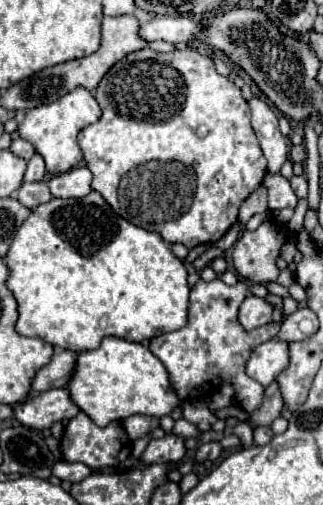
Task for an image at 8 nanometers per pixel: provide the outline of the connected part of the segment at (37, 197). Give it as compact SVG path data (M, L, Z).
M31 182L31 184L21 184L17 192L17 200L27 206L27 208L37 208L43 202L51 200L51 192L45 182Z

